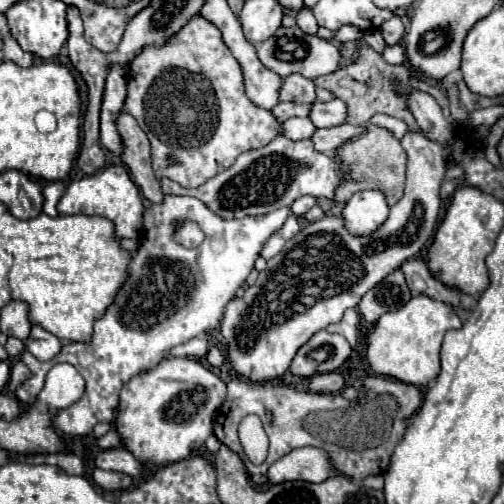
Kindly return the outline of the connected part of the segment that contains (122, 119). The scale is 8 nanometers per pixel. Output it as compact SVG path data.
M123 112L117 118L117 128L123 138L123 162L129 166L135 184L141 188L143 196L159 204L163 202L163 192L161 192L161 182L155 178L153 168L151 168L151 146L135 118L127 112Z

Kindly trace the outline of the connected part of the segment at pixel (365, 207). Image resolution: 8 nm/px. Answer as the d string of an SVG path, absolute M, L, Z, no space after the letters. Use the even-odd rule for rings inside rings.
M377 190L355 192L343 210L347 230L355 236L367 236L375 232L379 224L387 220L387 216L389 216L387 200Z

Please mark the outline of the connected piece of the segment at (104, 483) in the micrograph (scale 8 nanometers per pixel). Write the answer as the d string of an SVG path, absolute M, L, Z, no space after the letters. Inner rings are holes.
M99 468L93 472L93 480L103 490L125 490L133 482L133 478L123 472L109 472L109 470L99 470Z

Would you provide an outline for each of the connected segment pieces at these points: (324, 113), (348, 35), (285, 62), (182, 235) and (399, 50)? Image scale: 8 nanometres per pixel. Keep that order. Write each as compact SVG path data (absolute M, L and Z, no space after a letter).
M331 100L327 104L315 102L311 116L317 128L333 128L347 122L347 104L343 100Z
M343 26L343 28L339 28L337 30L337 40L339 42L349 42L349 40L359 40L363 36L363 32L359 32L357 28L353 28L353 26Z
M299 26L289 28L289 40L285 36L271 36L267 38L263 44L257 46L257 54L259 60L275 70L279 76L289 76L289 74L301 74L305 78L315 80L317 76L325 76L325 74L333 74L335 70L339 70L339 62L341 62L341 54L339 48L333 42L321 40L317 36L311 34L303 34L303 30L299 30Z
M187 222L187 224L183 224L183 226L177 228L175 240L177 240L181 246L187 246L187 248L199 246L199 244L201 244L201 230L199 230L193 222Z
M399 44L387 46L381 56L383 56L383 60L385 60L387 64L405 64L405 62L407 62L405 50L403 50L403 46L399 46Z

